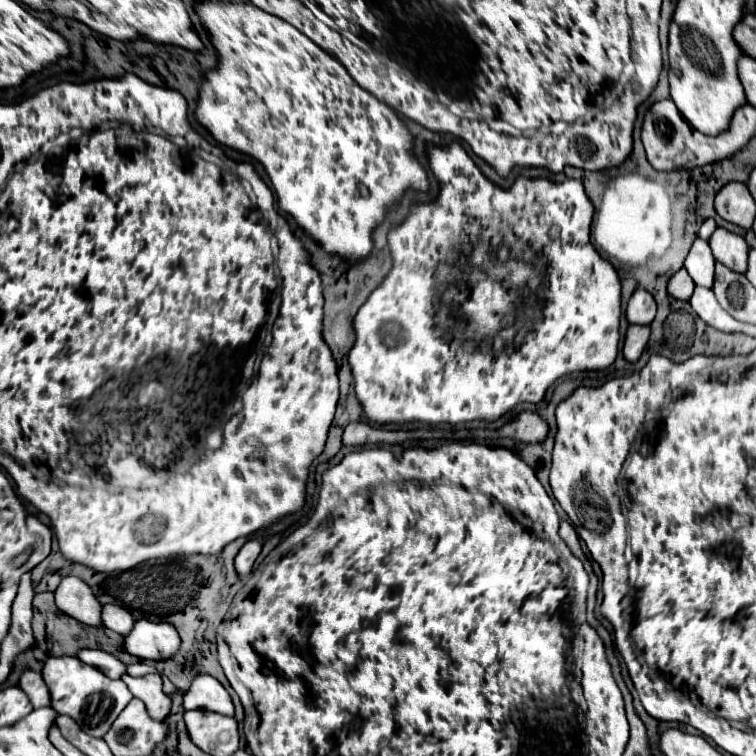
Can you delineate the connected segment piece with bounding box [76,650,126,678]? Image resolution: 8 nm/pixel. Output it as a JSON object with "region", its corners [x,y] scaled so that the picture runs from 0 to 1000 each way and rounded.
{"region":[[[106,860],[101,868],[108,876],[135,886],[143,897],[159,897],[167,889],[167,881],[153,868],[148,868],[143,862],[135,862],[135,860]]]}

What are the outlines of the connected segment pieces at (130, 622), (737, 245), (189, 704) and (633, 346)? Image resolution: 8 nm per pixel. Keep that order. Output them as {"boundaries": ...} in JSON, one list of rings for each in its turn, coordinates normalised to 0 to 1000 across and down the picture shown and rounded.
{"boundaries":[[[[140,799],[135,804],[135,825],[140,831],[167,841],[175,833],[175,828],[177,828],[177,817],[175,817],[169,804],[156,802],[156,799]]],[[[947,302],[944,310],[937,317],[944,344],[955,347],[971,360],[987,360],[987,344],[989,344],[989,323],[981,312],[968,310],[958,302]]],[[[262,892],[243,915],[243,939],[275,939],[310,947],[310,931],[299,910],[275,892]]],[[[831,431],[828,437],[828,450],[825,450],[825,474],[831,479],[841,479],[857,452],[860,444],[860,431]]]]}

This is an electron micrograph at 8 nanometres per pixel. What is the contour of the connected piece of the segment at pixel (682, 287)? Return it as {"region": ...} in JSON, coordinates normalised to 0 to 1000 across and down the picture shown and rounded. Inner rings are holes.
{"region":[[[902,354],[884,370],[884,389],[894,397],[910,397],[918,386],[918,373],[910,365],[910,360]]]}

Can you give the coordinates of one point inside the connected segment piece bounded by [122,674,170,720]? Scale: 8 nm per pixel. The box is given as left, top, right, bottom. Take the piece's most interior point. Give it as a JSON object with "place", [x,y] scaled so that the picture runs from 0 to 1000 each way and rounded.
{"place":[196,910]}

